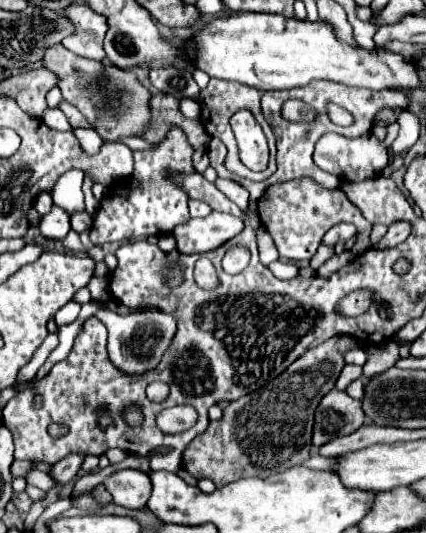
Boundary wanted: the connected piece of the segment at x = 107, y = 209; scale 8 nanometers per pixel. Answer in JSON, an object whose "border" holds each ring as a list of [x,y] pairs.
{"border":[[[172,129],[168,137],[154,149],[154,151],[134,151],[134,173],[140,181],[138,189],[128,189],[128,185],[110,189],[110,201],[102,203],[94,221],[94,227],[90,231],[90,241],[94,245],[106,243],[106,241],[140,241],[150,235],[164,235],[172,233],[174,227],[186,223],[190,219],[188,215],[188,197],[182,189],[178,189],[174,183],[170,183],[164,175],[166,171],[182,171],[192,173],[192,147],[188,145],[184,133],[180,129]]]}

